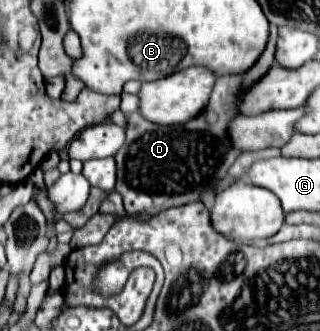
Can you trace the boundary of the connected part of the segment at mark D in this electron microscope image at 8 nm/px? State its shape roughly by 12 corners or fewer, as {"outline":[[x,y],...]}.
{"outline":[[276,64],[218,76],[182,126],[128,116],[114,156],[128,216],[202,202],[242,154],[228,124]]}

